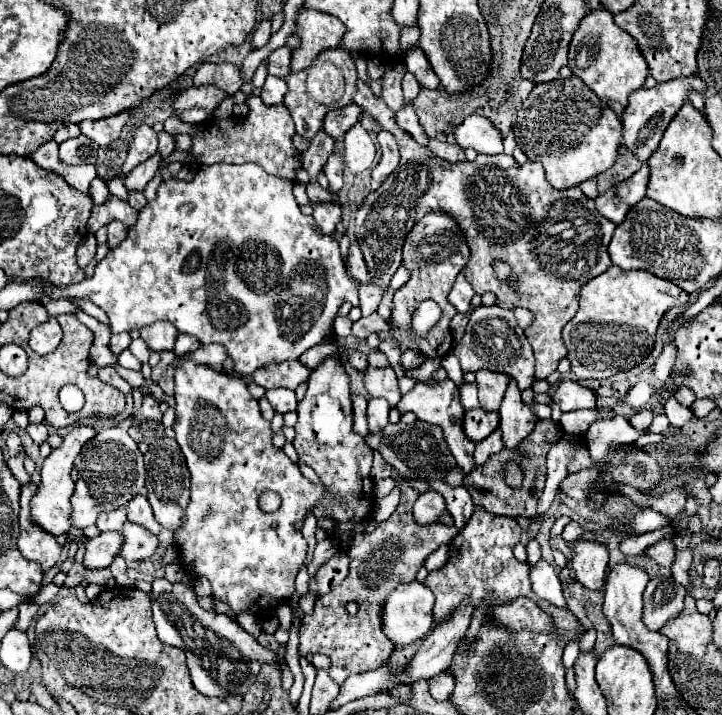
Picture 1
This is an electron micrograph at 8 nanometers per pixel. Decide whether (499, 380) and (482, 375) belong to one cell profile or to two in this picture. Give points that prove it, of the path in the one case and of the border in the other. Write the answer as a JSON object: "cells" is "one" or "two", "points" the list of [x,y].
{"cells":"one","points":[[492,381]]}

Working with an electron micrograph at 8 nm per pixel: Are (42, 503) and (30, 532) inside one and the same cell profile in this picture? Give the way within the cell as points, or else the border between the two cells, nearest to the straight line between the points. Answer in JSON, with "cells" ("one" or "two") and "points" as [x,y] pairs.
{"cells":"two","points":[[38,485],[38,492],[31,500],[31,520],[34,520],[35,524],[38,524],[43,530],[58,536]]}

